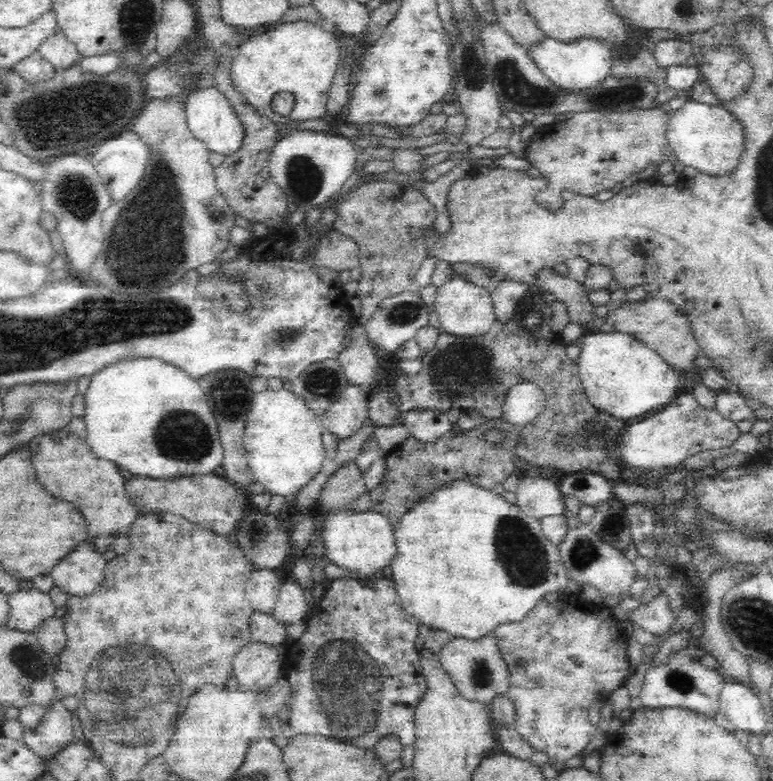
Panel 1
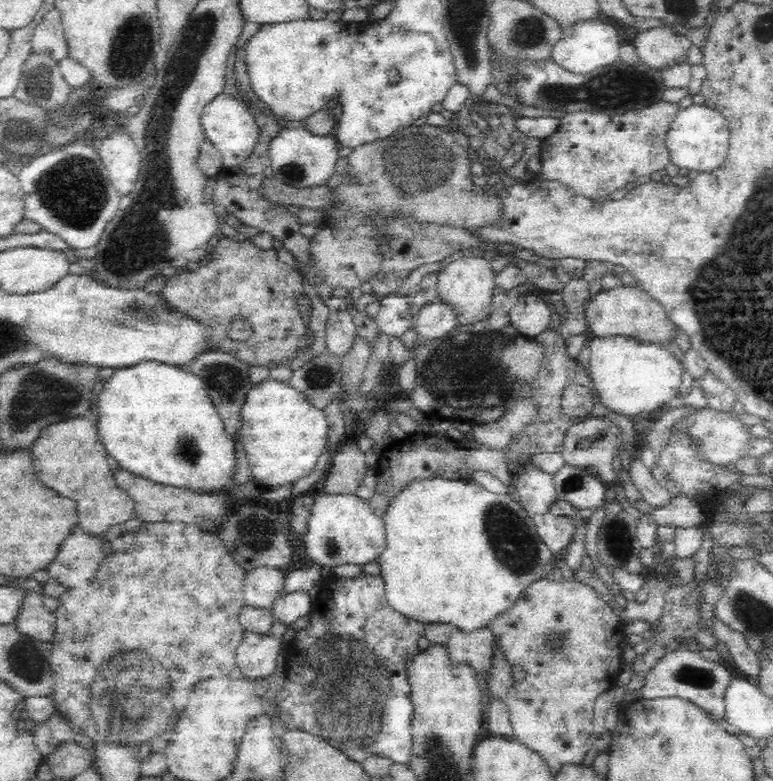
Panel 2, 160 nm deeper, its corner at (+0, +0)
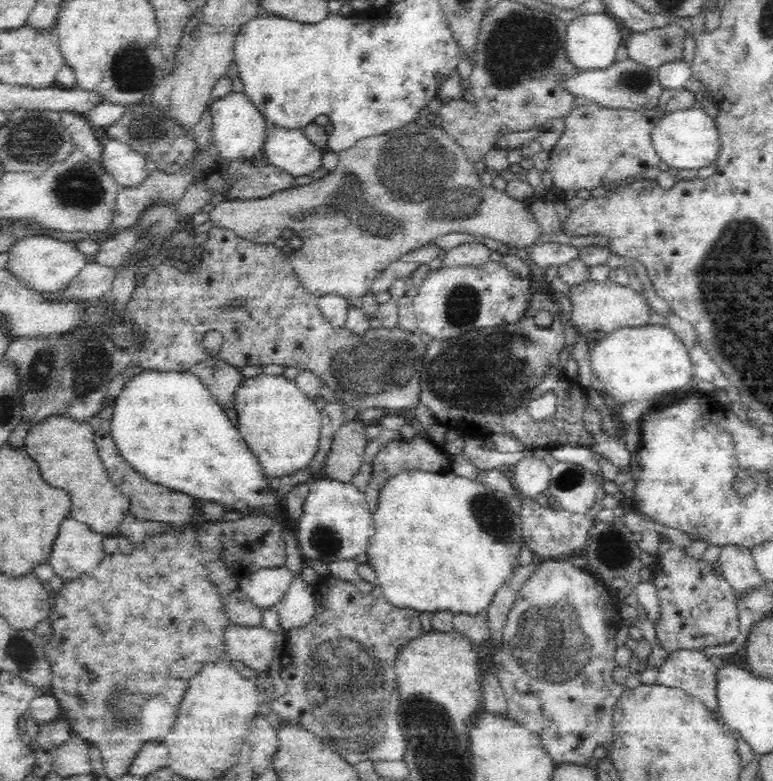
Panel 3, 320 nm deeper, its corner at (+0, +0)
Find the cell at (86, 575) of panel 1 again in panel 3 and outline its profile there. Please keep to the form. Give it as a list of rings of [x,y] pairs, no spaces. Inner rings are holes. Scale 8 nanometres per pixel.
[[[70,516],[60,526],[60,534],[58,538],[55,538],[47,562],[64,583],[72,582],[78,575],[92,571],[93,567],[104,558],[106,551],[103,547],[103,538],[105,536],[105,534],[92,530],[87,524]]]

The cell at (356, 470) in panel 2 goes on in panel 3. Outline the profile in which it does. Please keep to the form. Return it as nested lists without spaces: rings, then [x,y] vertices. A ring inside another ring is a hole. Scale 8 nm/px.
[[[359,419],[346,421],[333,435],[331,449],[325,457],[326,476],[338,483],[350,483],[364,461],[366,425]]]

